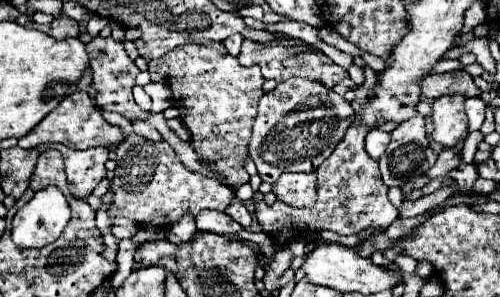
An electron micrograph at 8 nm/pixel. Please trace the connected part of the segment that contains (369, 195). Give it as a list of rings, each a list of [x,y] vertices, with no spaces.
[[[355,119],[333,155],[317,169],[319,199],[311,209],[297,209],[283,201],[275,201],[273,205],[267,205],[265,201],[255,203],[255,215],[261,231],[267,233],[275,245],[283,247],[297,237],[319,233],[323,229],[331,229],[339,235],[355,235],[367,227],[389,227],[399,217],[399,211],[387,197],[387,185],[381,181],[377,161],[365,153],[367,131],[369,129],[365,129],[365,125],[357,125]]]

